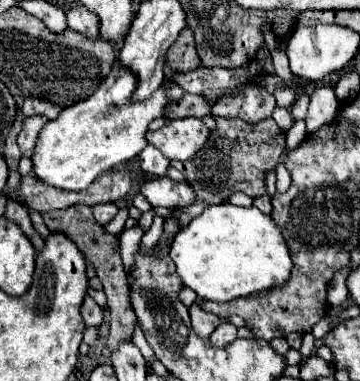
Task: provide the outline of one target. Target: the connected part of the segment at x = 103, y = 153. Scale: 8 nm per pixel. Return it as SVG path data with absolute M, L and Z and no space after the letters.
M116 65L92 97L62 109L58 119L48 121L46 127L40 131L34 153L30 157L34 177L56 189L82 191L98 175L138 155L148 145L144 135L148 131L150 121L162 117L164 107L170 101L166 99L162 85L150 99L132 103L130 95L134 89L136 75Z

